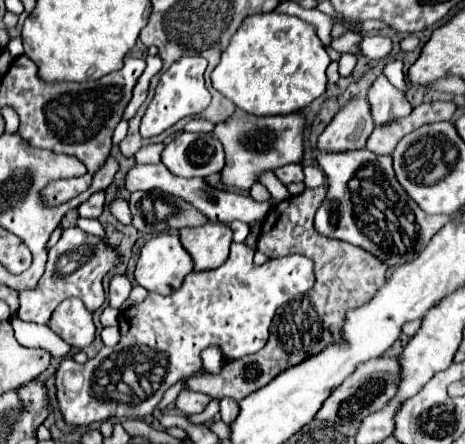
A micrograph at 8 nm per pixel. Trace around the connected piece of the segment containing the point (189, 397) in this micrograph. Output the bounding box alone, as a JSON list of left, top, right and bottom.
[175,388,209,416]

